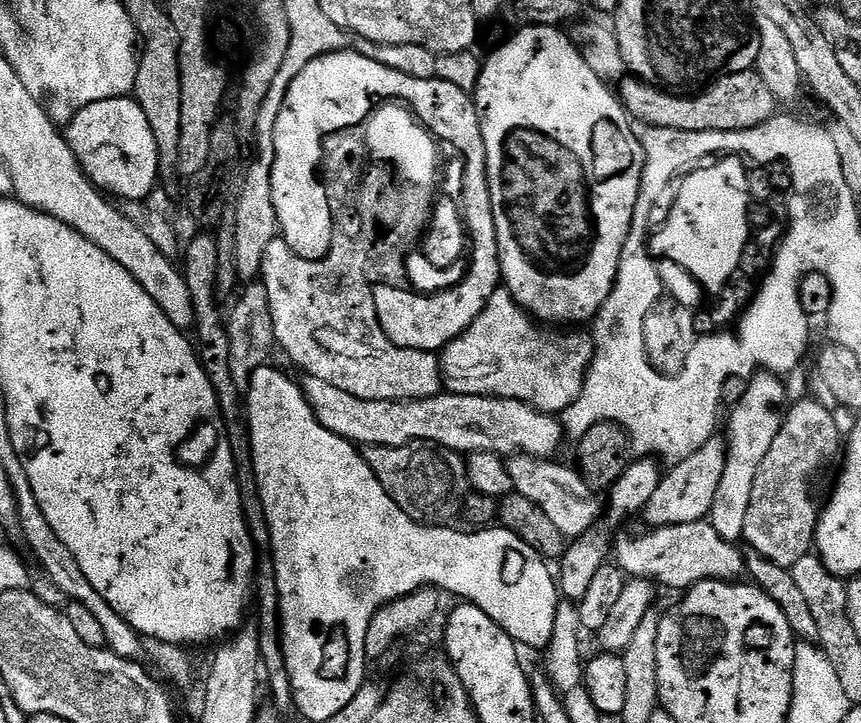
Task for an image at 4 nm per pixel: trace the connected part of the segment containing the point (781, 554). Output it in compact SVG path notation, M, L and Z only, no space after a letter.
M805 398L803 400L795 401L783 413L780 429L778 430L778 438L774 438L774 446L770 446L770 450L766 453L766 458L762 458L762 464L758 466L758 476L754 478L754 494L750 494L750 510L746 513L746 530L744 531L744 540L749 543L757 552L759 557L772 562L778 562L778 566L791 570L794 562L798 562L798 558L809 555L813 551L816 542L816 522L818 519L818 504L816 508L816 500L812 497L812 479L819 474L824 468L824 463L831 458L842 448L842 436L840 440L840 428L836 425L836 416L823 404L820 400L812 400L812 398Z

